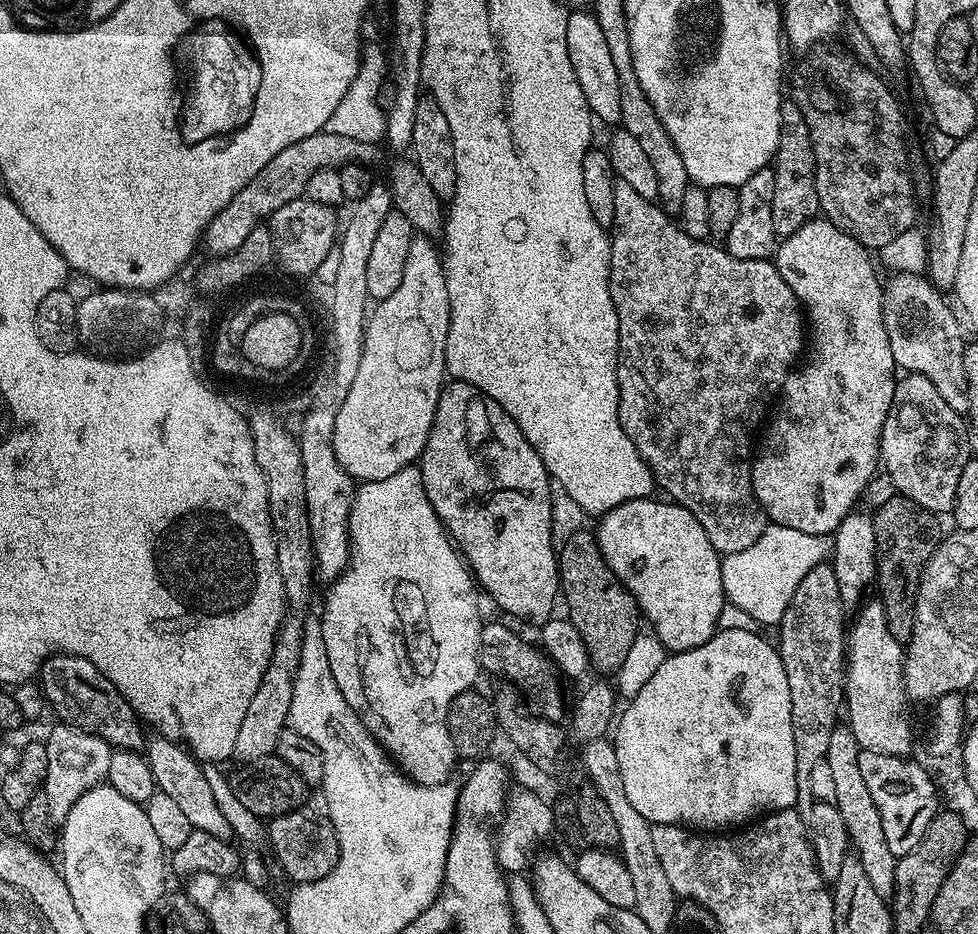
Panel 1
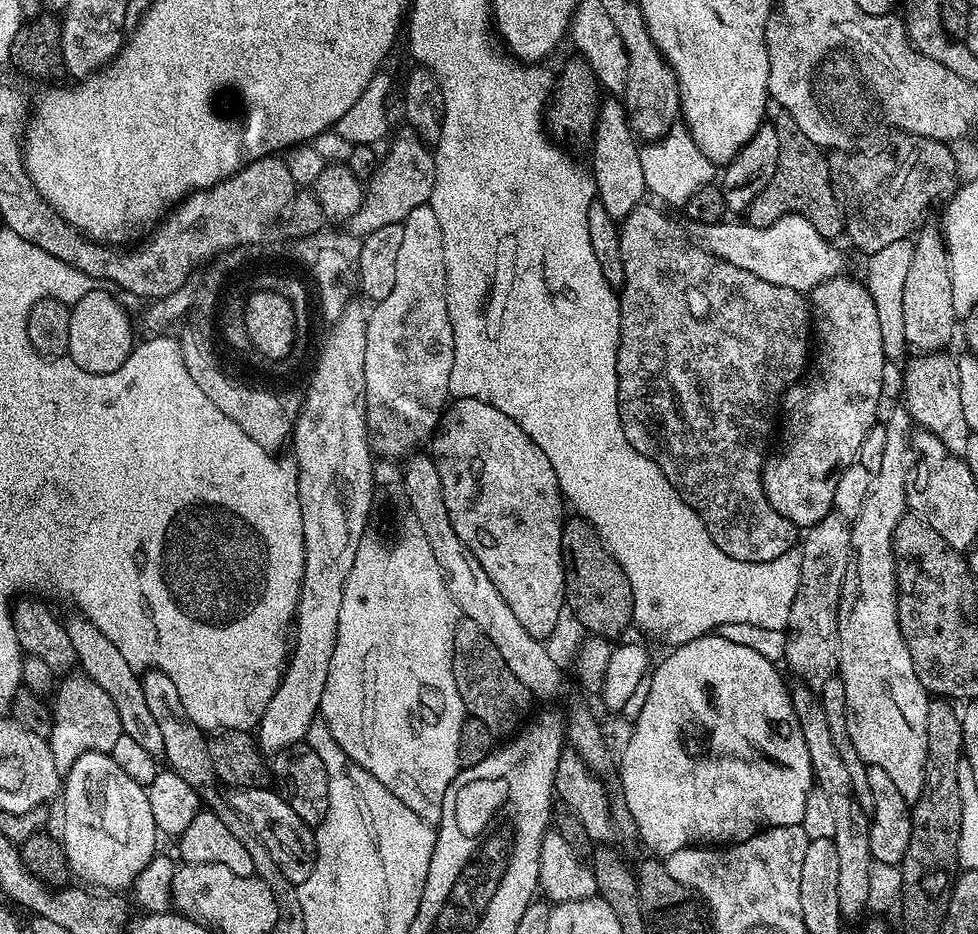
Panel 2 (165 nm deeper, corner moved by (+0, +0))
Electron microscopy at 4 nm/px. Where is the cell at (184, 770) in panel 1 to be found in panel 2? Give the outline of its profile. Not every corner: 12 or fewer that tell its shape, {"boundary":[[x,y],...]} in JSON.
{"boundary":[[79,614],[65,621],[81,671],[113,699],[122,734],[155,756],[162,730],[137,669]]}

